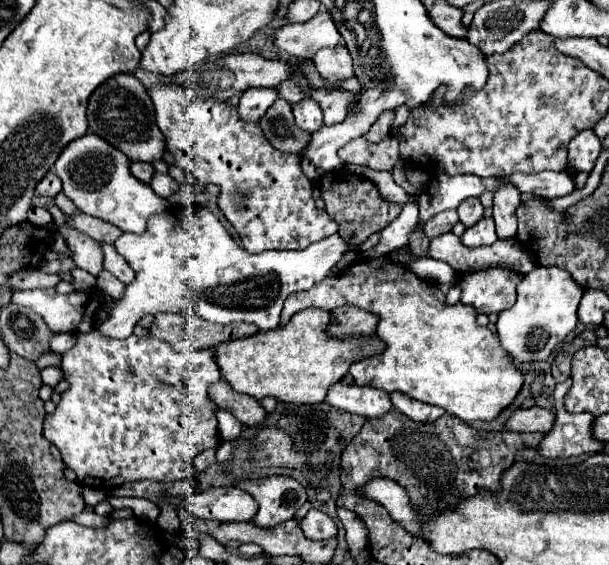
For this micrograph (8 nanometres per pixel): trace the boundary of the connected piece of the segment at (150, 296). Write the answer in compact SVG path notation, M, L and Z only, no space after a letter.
M208 208L180 216L174 212L152 216L144 234L120 234L114 246L132 266L136 278L126 286L124 298L116 300L108 320L96 326L102 336L110 338L128 338L142 316L158 312L194 314L218 324L250 322L260 330L272 330L280 324L286 296L322 282L348 250L346 242L334 234L310 244L306 250L250 254Z

